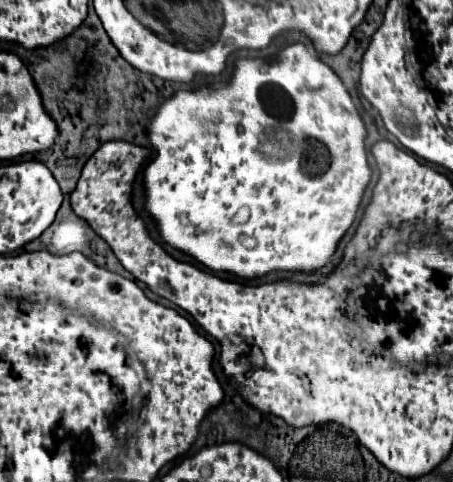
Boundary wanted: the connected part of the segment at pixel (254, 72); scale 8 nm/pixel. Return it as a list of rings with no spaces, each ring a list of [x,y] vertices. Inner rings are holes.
[[[290,44],[278,52],[278,56],[268,62],[262,58],[238,58],[234,62],[234,72],[228,82],[218,84],[206,84],[196,90],[178,90],[174,96],[164,100],[154,118],[150,120],[150,126],[146,130],[146,138],[152,146],[152,158],[148,166],[144,168],[144,210],[154,218],[158,234],[162,242],[170,244],[172,248],[184,252],[186,256],[194,258],[202,266],[206,266],[212,272],[228,272],[244,280],[256,280],[270,272],[306,272],[312,274],[320,268],[324,268],[330,260],[330,256],[336,252],[342,236],[356,220],[356,212],[360,208],[364,190],[372,178],[372,170],[366,156],[366,124],[354,106],[348,90],[344,88],[338,74],[324,64],[316,52],[312,50],[313,45]],[[260,234],[268,234],[266,242],[268,248],[262,248]],[[240,236],[250,236],[256,240],[254,248],[246,248],[240,242]]]

